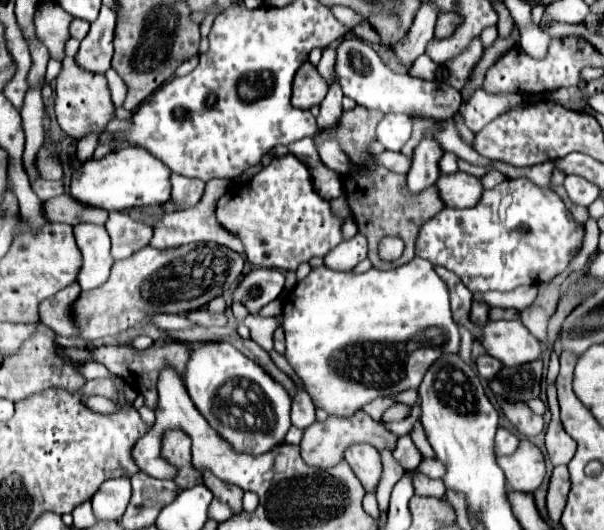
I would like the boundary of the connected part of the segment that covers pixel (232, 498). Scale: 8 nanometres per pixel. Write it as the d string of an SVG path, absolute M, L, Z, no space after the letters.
M203 472L203 482L213 492L213 496L217 500L221 500L223 504L229 504L233 514L239 514L243 510L243 502L241 502L243 500L243 490L241 488L221 482L219 478L211 476L211 472Z

